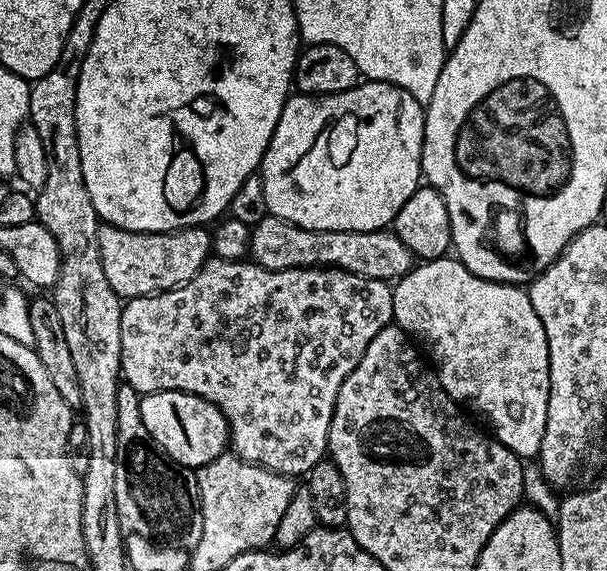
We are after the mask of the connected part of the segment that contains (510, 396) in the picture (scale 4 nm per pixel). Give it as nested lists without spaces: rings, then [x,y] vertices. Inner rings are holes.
[[[455,256],[430,258],[413,265],[412,271],[392,286],[392,316],[395,325],[403,328],[408,337],[422,347],[427,361],[436,371],[437,380],[457,404],[465,411],[473,410],[474,413],[481,414],[492,425],[490,427],[492,437],[500,441],[506,448],[510,448],[510,452],[517,454],[521,460],[535,459],[539,455],[542,438],[546,436],[546,404],[550,404],[550,356],[548,355],[546,328],[542,328],[542,320],[538,320],[538,312],[534,312],[534,304],[530,304],[530,296],[523,285],[510,282],[491,282],[482,276],[474,276]]]

